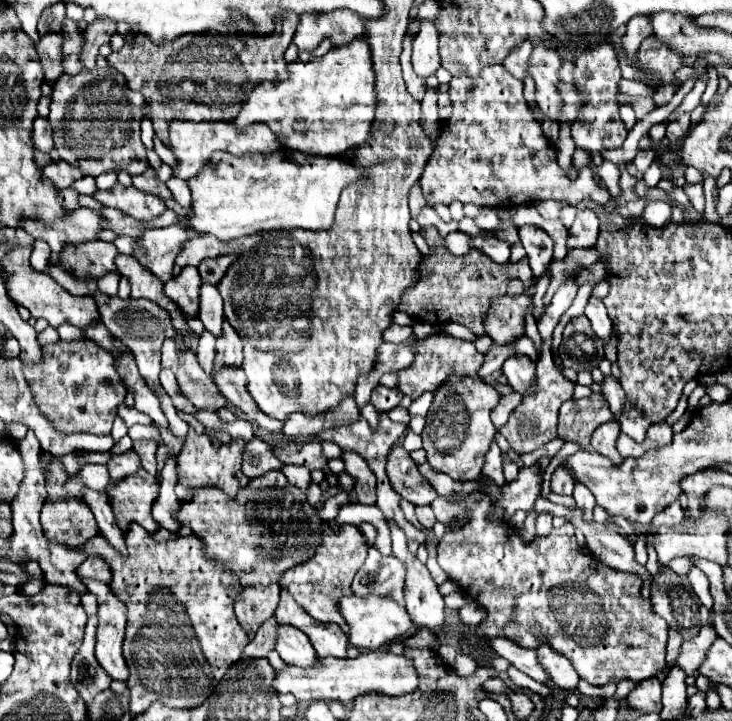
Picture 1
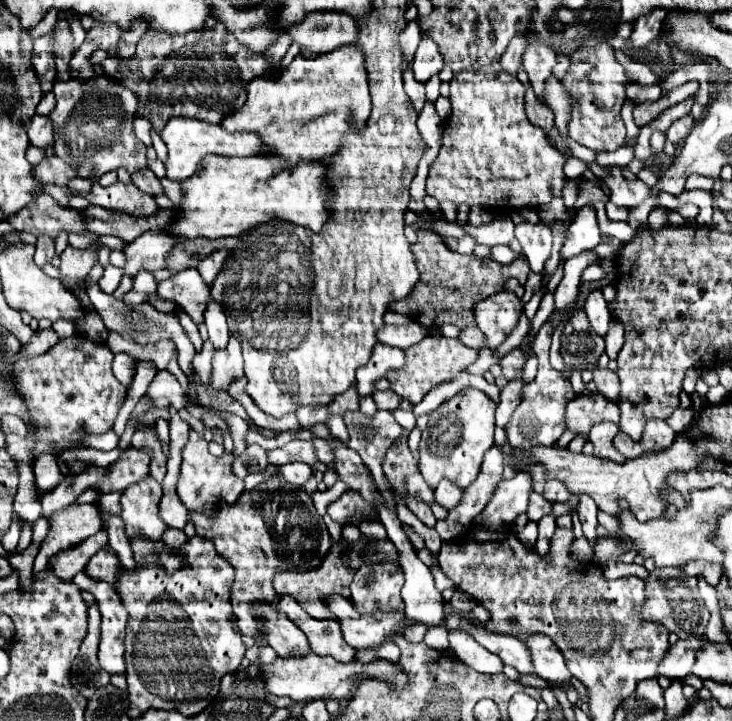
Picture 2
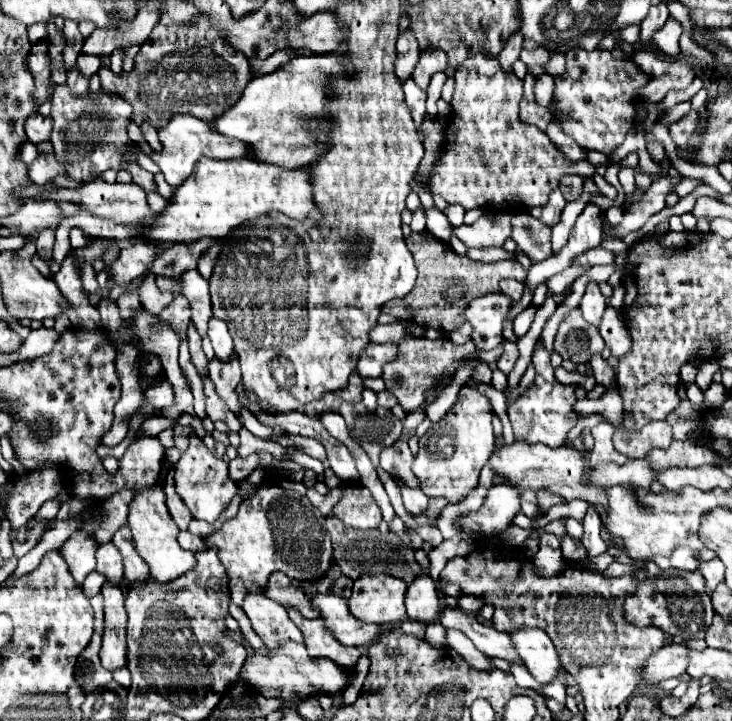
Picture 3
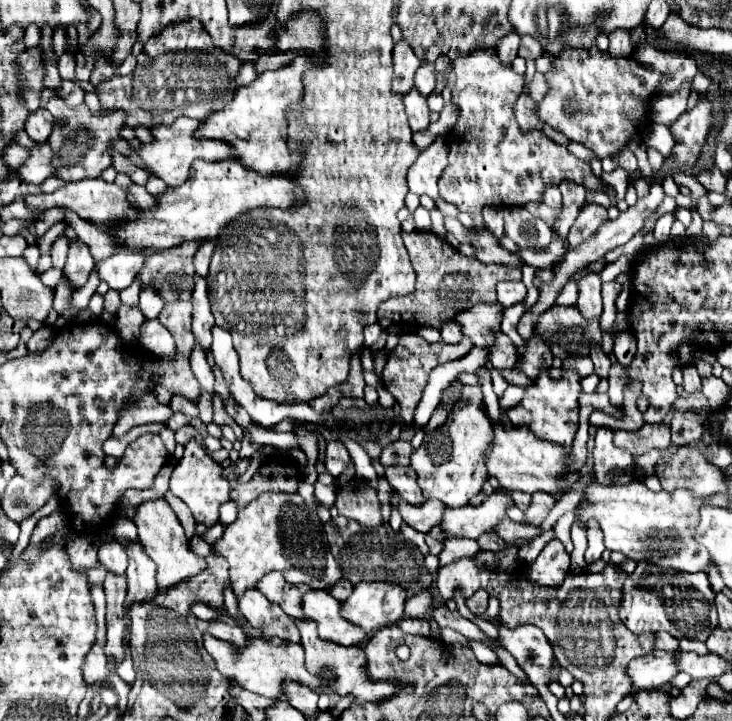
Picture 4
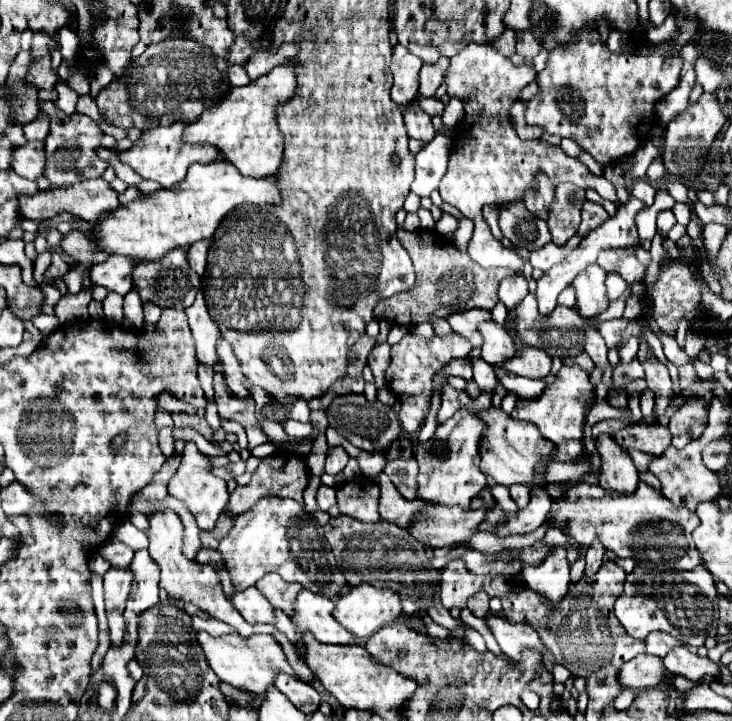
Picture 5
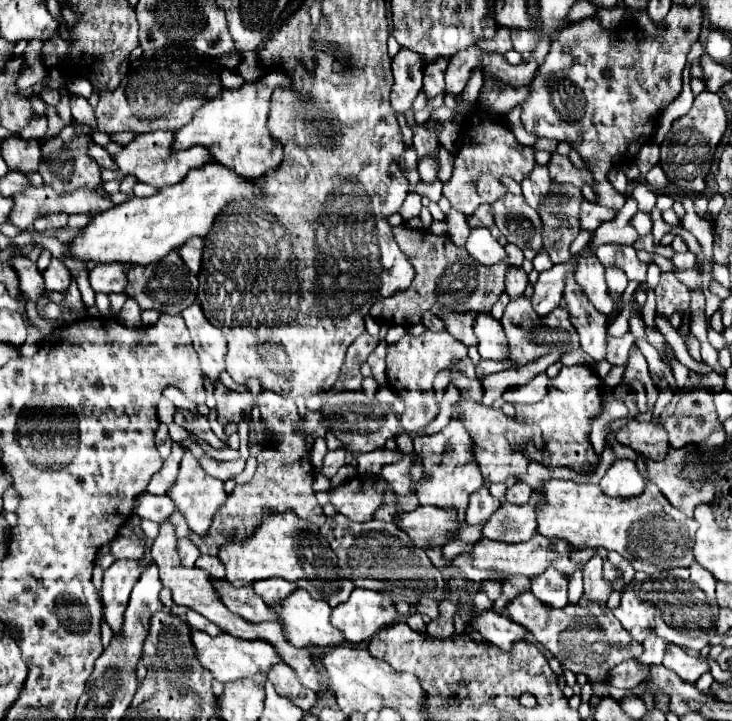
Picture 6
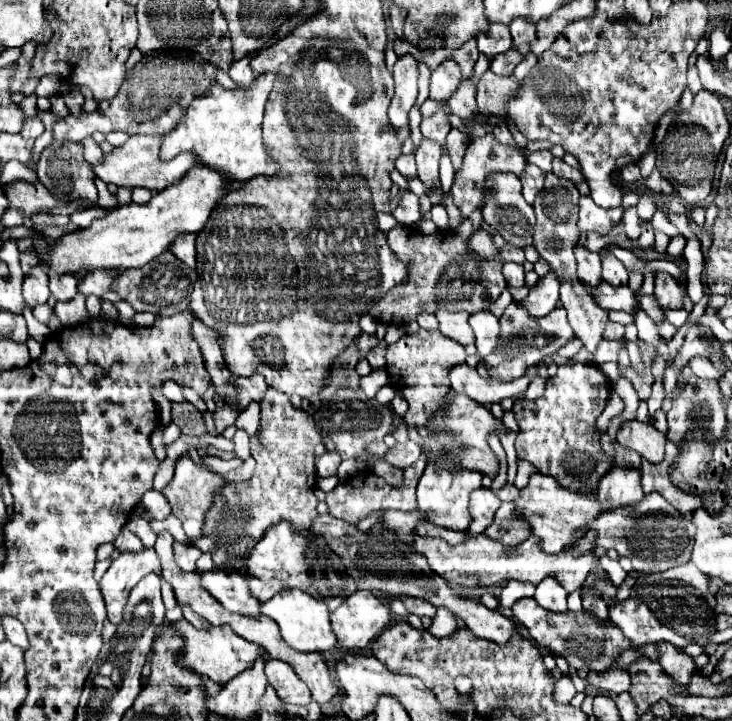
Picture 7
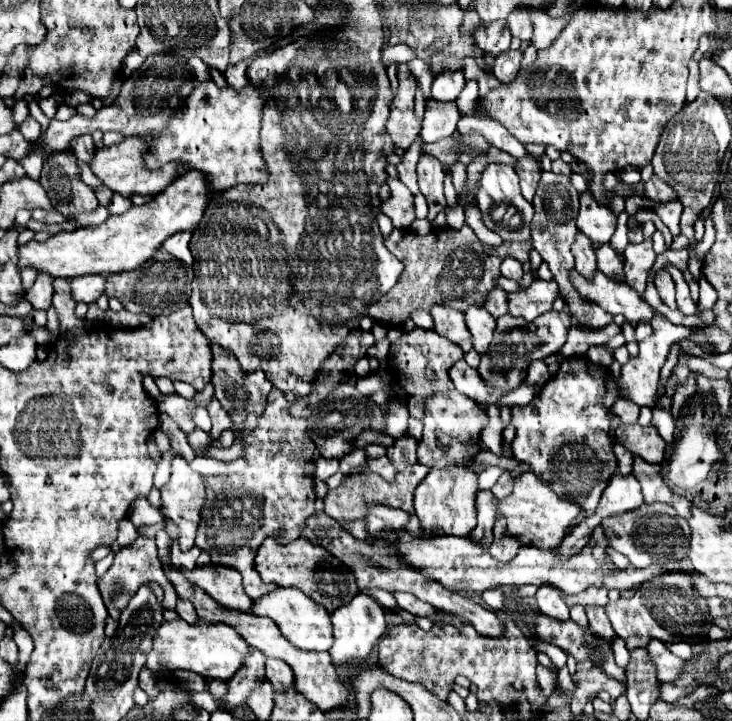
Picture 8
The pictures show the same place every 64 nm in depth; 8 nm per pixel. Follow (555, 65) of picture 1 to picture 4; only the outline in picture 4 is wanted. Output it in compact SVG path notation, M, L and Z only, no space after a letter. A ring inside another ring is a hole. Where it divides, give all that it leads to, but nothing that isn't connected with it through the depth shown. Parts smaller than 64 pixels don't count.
M522 36L522 42L520 42L520 52L518 52L518 56L522 56L522 58L532 58L532 60L536 60L536 58L540 58L544 54L544 48L540 46L540 42L538 40L534 40L532 36Z

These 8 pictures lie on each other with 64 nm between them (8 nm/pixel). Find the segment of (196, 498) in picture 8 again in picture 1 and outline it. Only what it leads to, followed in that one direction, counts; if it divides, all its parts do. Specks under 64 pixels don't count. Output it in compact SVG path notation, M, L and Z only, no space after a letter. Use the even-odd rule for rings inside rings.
M194 430L188 432L184 448L180 450L180 456L176 458L176 470L178 470L178 482L176 482L176 494L180 500L184 500L184 496L188 496L188 488L192 486L208 486L208 484L216 484L218 488L222 488L224 492L228 492L228 496L234 496L238 492L240 486L248 484L242 472L242 452L244 452L246 442L244 440L234 440L230 444L220 444L218 448L212 444L212 438L202 432L196 434Z

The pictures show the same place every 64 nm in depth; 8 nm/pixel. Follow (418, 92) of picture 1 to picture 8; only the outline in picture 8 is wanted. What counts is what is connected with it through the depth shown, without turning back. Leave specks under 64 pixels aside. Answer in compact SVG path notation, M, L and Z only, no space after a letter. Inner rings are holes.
M420 154L418 166L418 186L420 192L426 196L428 200L428 220L434 220L436 212L446 208L446 200L444 200L444 190L442 190L442 182L444 182L444 170L442 164L436 160L436 156L432 154Z

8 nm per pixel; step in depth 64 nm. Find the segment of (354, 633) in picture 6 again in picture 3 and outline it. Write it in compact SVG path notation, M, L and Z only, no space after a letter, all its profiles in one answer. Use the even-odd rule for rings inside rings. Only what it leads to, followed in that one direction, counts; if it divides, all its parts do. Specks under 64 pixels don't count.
M386 572L362 574L352 586L352 596L348 600L350 612L360 620L376 624L406 620L404 588L404 580Z

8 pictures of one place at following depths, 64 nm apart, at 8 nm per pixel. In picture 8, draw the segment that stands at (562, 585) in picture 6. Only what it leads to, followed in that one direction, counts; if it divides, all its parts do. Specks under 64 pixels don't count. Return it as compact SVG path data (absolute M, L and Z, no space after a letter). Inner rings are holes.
M544 584L536 592L536 606L546 616L556 616L560 620L568 620L568 606L562 598L562 592L550 584Z

